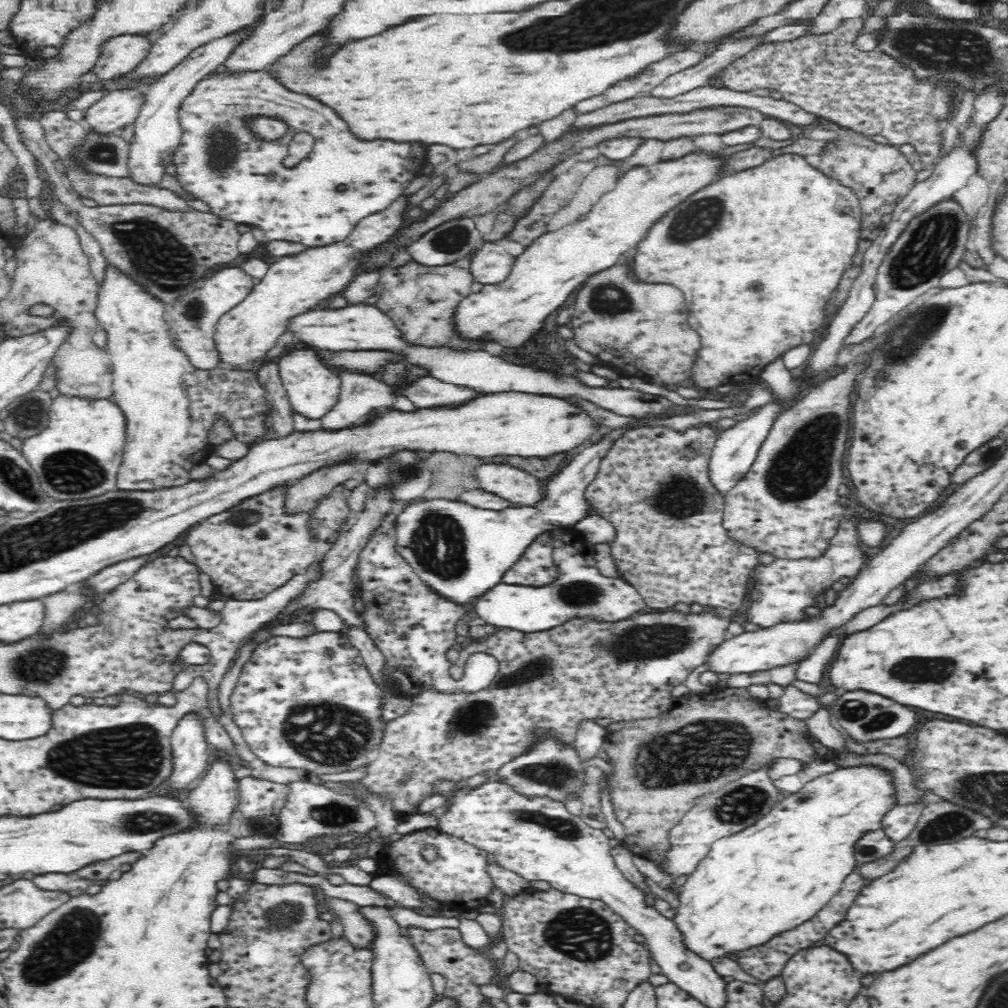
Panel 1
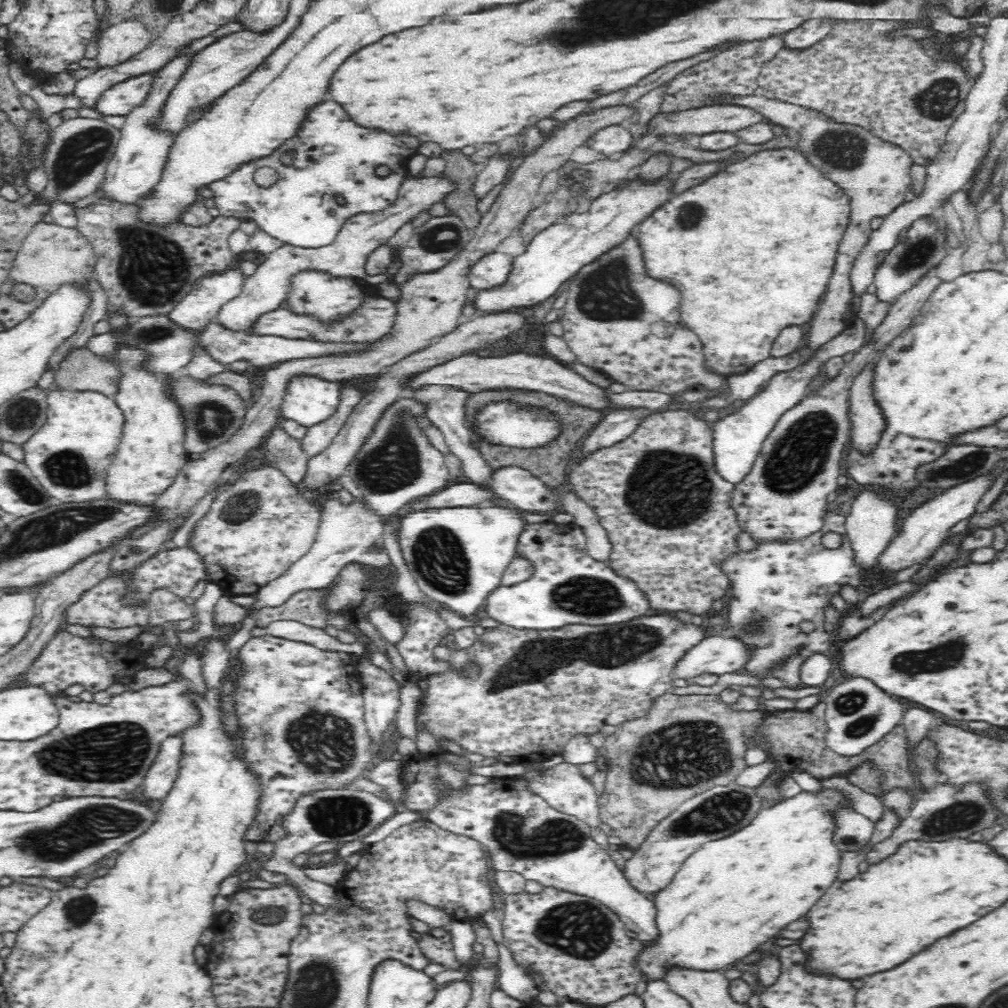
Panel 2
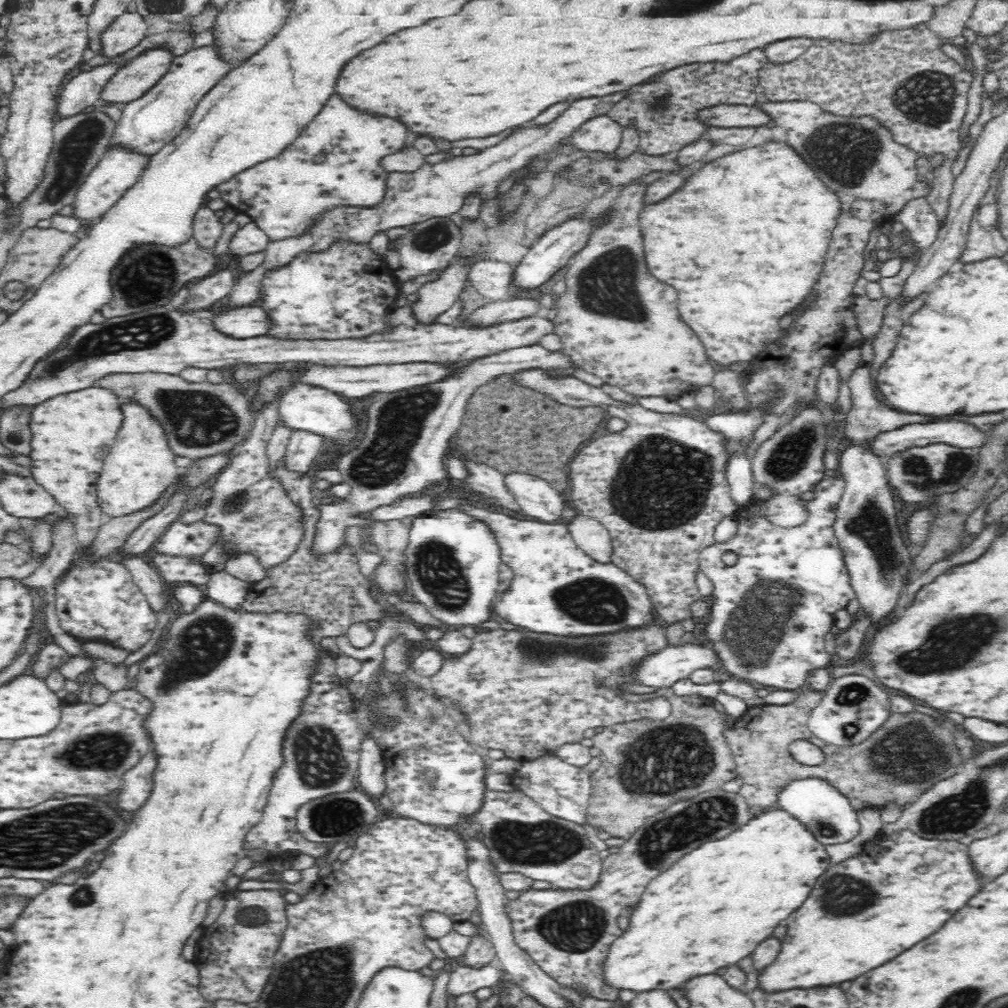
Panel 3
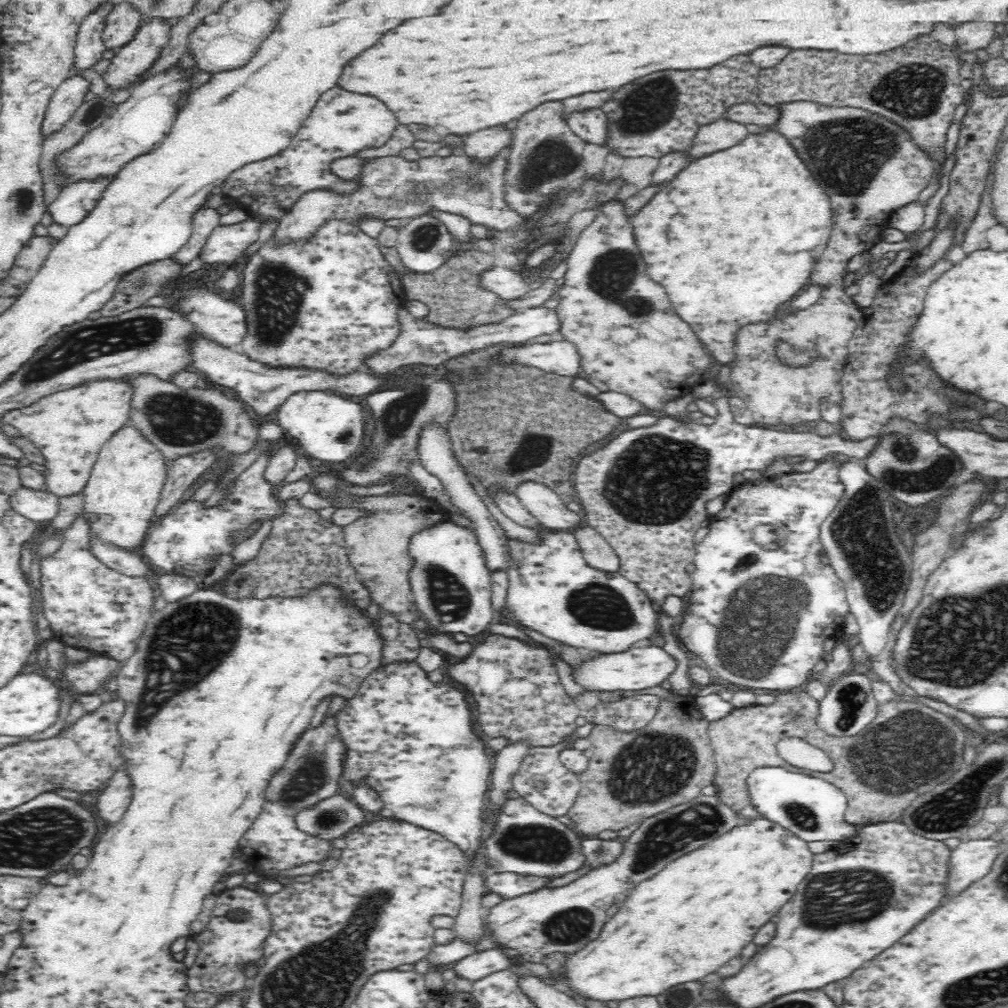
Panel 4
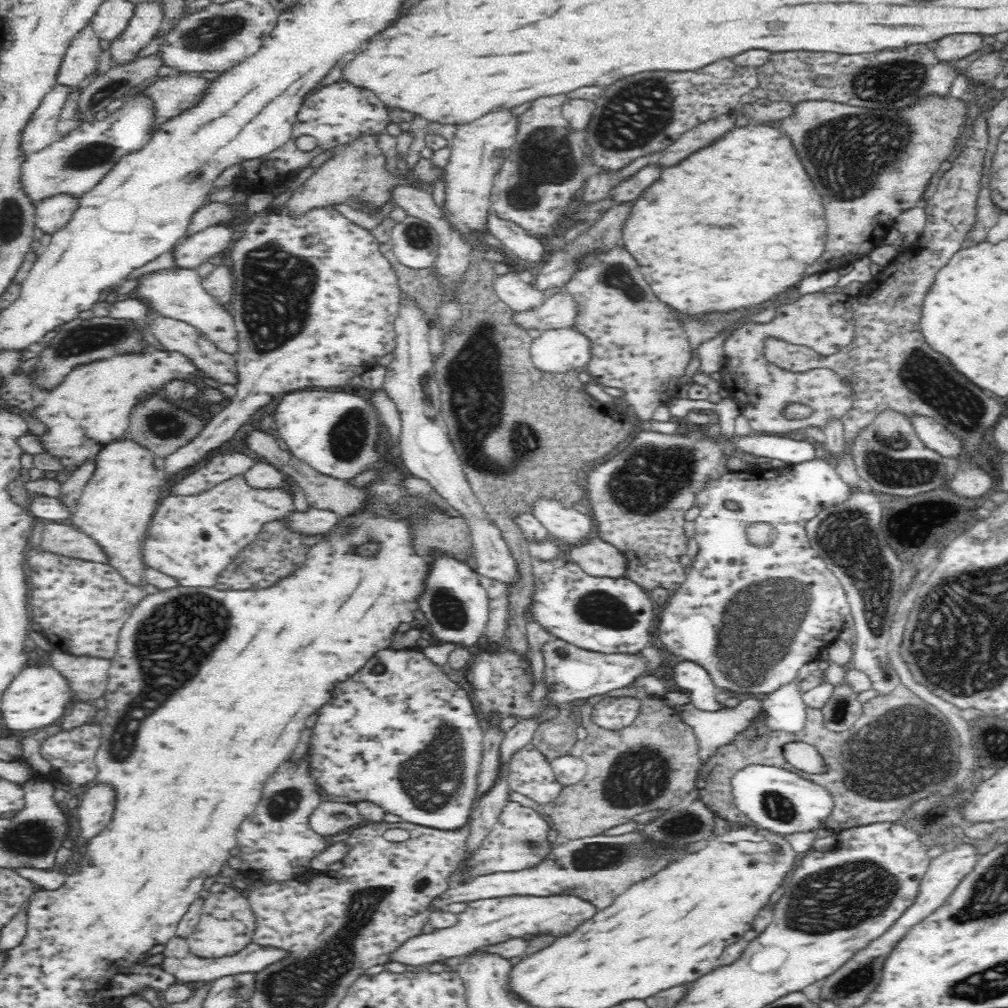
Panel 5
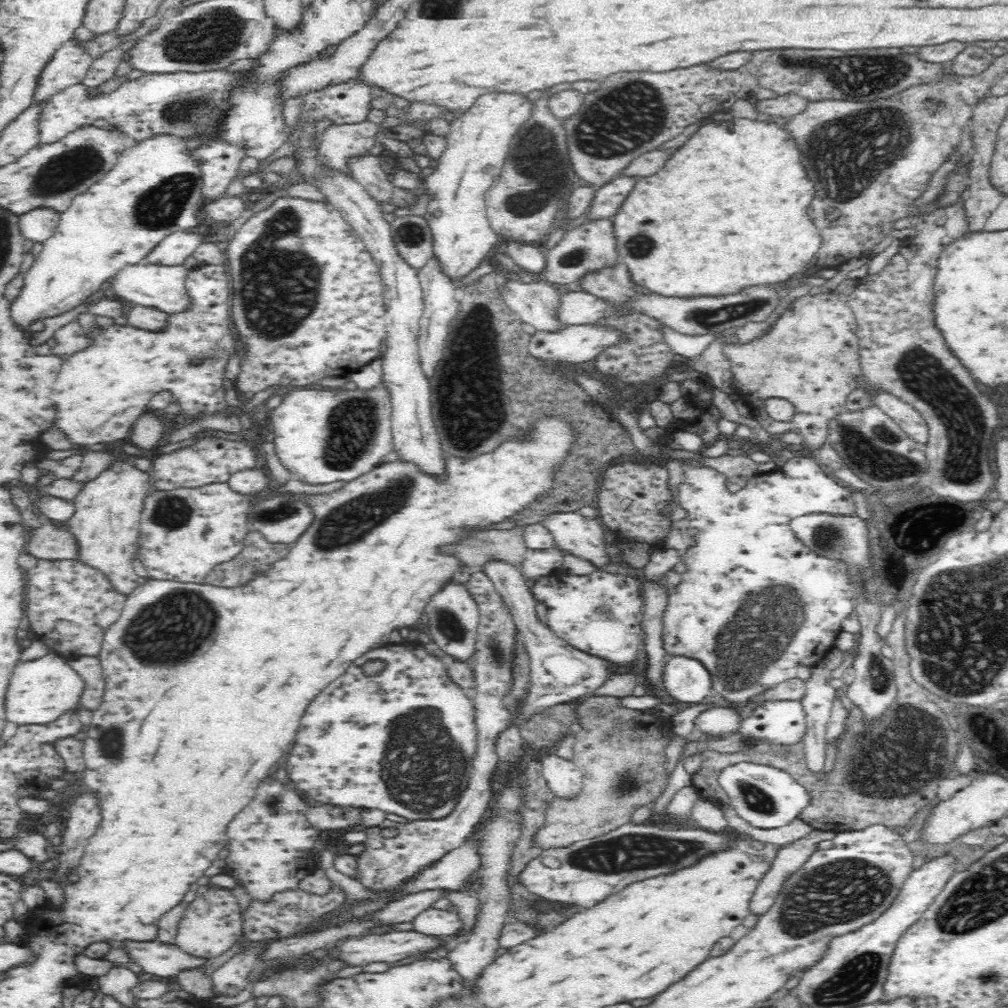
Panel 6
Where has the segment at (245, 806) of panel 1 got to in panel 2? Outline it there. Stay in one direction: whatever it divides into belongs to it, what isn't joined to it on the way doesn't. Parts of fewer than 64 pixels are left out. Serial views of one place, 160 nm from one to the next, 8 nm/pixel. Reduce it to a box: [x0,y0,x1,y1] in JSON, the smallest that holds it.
[234,634,377,844]

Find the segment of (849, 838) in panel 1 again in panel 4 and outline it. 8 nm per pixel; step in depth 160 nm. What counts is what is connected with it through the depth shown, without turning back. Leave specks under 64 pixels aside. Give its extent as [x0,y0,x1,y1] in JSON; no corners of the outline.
[539,816,813,1002]

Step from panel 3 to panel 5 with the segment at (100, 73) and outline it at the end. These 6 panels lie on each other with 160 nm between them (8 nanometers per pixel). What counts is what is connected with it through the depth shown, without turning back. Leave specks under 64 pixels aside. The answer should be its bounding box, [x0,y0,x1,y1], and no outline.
[19,85,69,154]

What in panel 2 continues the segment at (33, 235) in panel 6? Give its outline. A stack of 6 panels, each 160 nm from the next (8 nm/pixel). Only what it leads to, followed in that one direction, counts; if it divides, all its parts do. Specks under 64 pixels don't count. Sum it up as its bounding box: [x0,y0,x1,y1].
[93,54,192,204]

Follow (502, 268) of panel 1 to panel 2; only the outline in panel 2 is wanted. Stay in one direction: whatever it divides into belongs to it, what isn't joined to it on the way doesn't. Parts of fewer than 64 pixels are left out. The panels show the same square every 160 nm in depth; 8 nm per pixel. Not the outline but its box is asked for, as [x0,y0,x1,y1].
[470,251,512,291]

